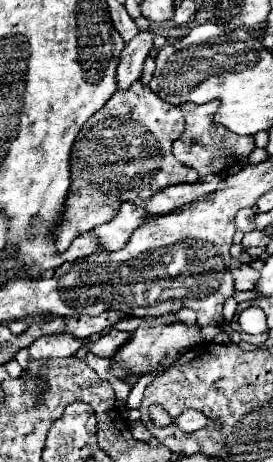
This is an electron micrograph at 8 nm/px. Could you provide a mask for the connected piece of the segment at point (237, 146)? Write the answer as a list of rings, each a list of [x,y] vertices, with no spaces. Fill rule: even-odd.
[[[186,102],[180,108],[184,114],[186,126],[182,136],[174,142],[172,150],[178,162],[192,166],[200,176],[218,174],[226,166],[234,164],[240,156],[248,156],[254,150],[252,136],[238,136],[238,134],[232,134],[230,130],[224,130],[224,126],[212,126],[212,114],[216,114],[216,102],[202,104],[202,106]]]

